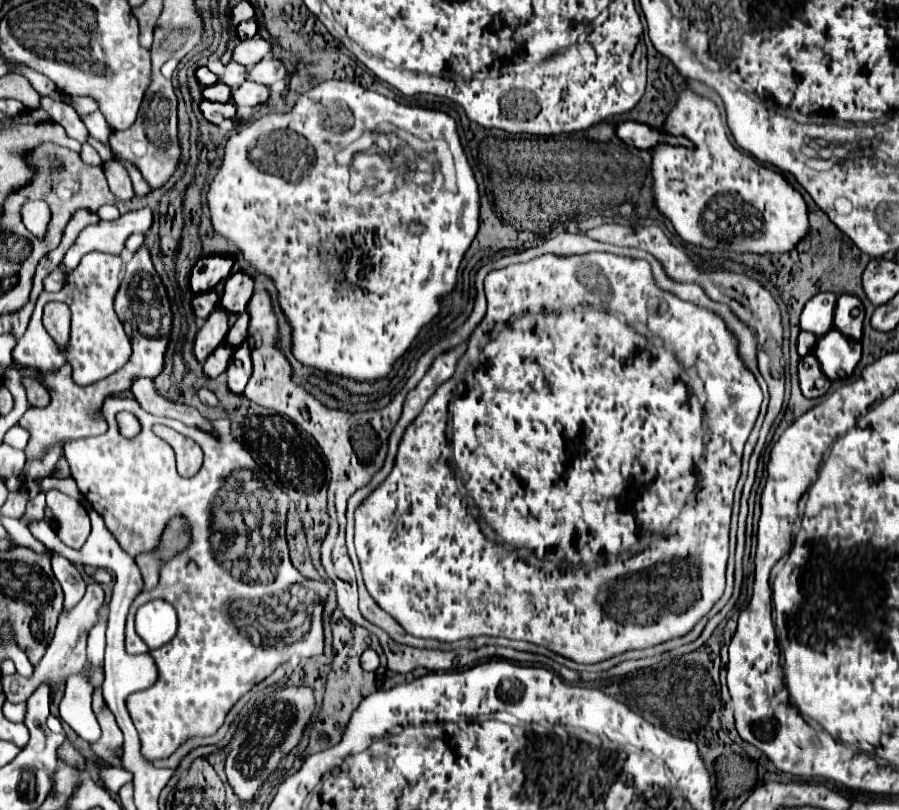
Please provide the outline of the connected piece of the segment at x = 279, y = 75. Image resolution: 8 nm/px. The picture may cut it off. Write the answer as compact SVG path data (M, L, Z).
M271 57L261 59L255 67L249 69L249 79L255 83L261 83L261 85L271 85L271 83L275 83L279 79L287 79L287 77L289 77L287 67L281 61L271 59Z

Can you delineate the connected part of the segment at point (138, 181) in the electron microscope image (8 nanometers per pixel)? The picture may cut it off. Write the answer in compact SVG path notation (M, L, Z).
M121 161L121 163L127 167L127 171L129 171L131 179L133 179L133 189L135 189L135 193L137 193L137 195L145 195L145 193L149 193L149 191L151 191L151 187L147 187L147 185L145 185L145 181L143 181L141 173L139 173L133 165L129 165L129 163L125 163L125 161Z

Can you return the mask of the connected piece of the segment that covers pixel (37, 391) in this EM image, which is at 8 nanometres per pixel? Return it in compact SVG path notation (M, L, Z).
M21 377L21 383L23 383L23 387L25 387L25 391L27 391L27 399L29 399L29 403L31 403L33 407L45 407L45 405L51 401L47 389L45 389L41 383L37 383L35 379L31 379L31 377Z

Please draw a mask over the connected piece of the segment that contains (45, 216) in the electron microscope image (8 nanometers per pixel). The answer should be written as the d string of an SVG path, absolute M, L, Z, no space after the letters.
M27 201L21 207L21 219L35 237L43 239L49 225L49 207L43 201Z

